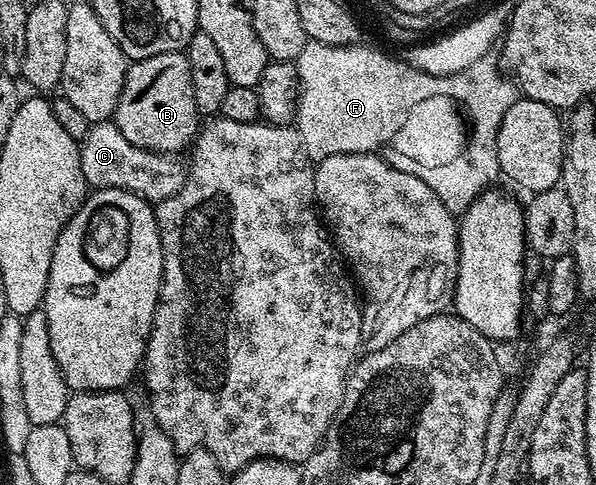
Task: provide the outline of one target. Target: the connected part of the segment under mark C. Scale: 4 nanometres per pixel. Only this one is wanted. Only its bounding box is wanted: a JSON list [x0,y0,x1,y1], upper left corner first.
[79,121,186,205]

